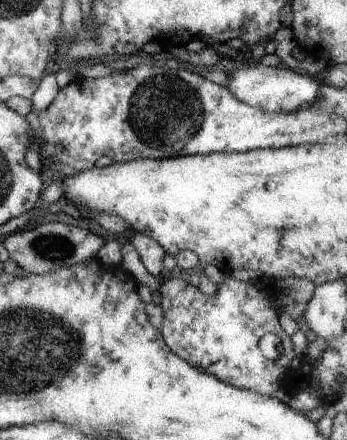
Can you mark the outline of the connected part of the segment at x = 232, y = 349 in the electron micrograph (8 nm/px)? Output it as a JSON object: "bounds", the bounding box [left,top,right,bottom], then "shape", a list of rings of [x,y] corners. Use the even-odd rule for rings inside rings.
{"bounds":[160,275,297,397],"shape":[[[229,275],[217,286],[218,291],[208,295],[181,278],[171,277],[162,282],[160,306],[164,320],[161,336],[173,354],[197,370],[235,388],[271,397],[275,390],[282,388],[285,373],[297,355],[291,337],[279,324],[279,312],[271,306],[266,292],[257,290],[253,282],[238,281]],[[267,332],[281,338],[283,353],[276,360],[267,359],[259,349],[259,340]]]}

